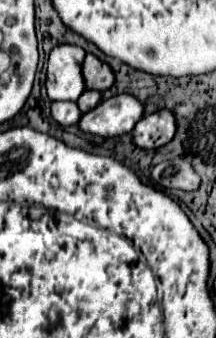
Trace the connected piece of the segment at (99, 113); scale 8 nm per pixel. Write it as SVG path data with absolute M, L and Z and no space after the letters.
M118 94L108 100L102 100L100 106L84 114L78 122L78 128L88 134L102 138L114 138L132 132L136 122L142 118L142 104L128 94Z

